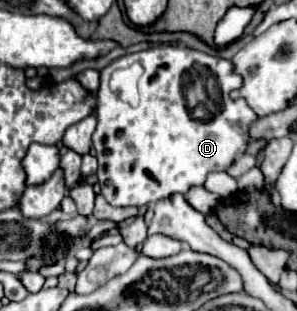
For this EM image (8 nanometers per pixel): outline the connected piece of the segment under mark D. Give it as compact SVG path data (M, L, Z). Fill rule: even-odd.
M156 46L136 54L126 54L102 68L100 88L96 92L98 126L92 136L94 152L98 158L96 174L100 180L102 196L112 206L140 208L176 192L186 194L190 186L204 184L208 172L230 168L230 164L240 154L244 154L248 142L248 126L256 120L256 114L246 104L246 100L230 98L230 90L240 86L242 78L232 72L230 60L182 46ZM196 102L200 102L202 108L208 106L208 114L194 114L192 104Z

